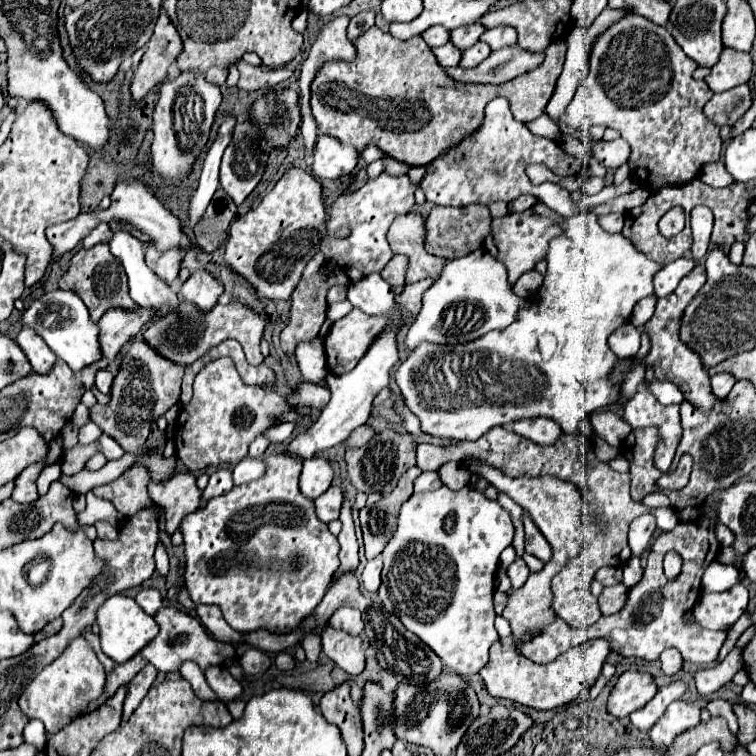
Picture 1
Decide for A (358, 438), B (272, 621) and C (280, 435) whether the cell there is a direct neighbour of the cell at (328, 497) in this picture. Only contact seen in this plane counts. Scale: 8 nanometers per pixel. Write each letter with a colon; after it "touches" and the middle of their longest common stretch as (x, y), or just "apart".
A: apart
B: touches (316, 513)
C: apart

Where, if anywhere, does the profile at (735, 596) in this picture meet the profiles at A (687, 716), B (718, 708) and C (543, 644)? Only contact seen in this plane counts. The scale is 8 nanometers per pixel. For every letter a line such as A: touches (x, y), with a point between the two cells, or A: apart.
A: apart
B: apart
C: touches (708, 628)

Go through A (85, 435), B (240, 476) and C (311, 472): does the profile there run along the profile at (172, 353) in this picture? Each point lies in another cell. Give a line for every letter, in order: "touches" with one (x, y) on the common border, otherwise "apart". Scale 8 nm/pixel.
A: apart
B: apart
C: apart

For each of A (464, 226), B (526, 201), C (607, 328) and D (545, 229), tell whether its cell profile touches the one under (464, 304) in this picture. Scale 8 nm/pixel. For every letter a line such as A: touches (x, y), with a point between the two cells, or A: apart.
A: touches (465, 255)
B: apart
C: touches (475, 338)
D: touches (505, 269)

